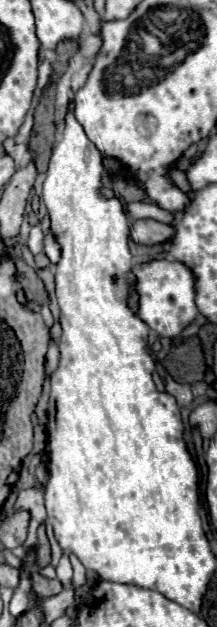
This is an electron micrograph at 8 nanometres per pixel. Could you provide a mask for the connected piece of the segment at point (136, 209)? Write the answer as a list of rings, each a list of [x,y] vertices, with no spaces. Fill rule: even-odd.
[[[131,202],[128,204],[126,209],[126,215],[129,218],[129,229],[131,229],[131,224],[133,219],[143,219],[151,218],[162,223],[171,223],[174,216],[158,208],[155,204],[141,203],[141,202]],[[131,216],[131,219],[130,219]]]

